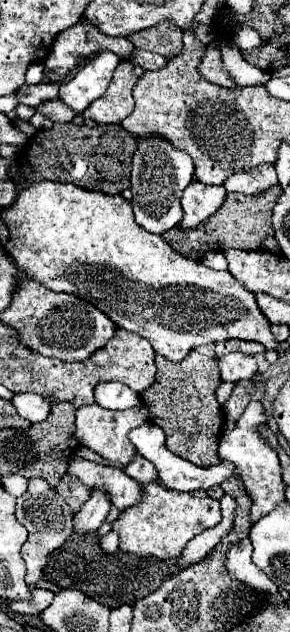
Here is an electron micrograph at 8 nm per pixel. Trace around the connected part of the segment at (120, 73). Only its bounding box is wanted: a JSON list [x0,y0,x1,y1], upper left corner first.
[82,61,138,123]

